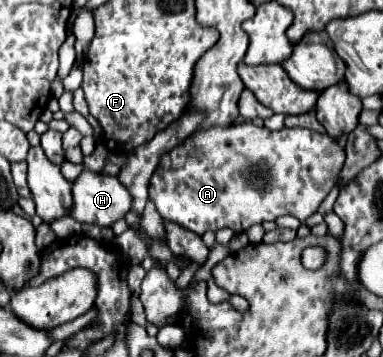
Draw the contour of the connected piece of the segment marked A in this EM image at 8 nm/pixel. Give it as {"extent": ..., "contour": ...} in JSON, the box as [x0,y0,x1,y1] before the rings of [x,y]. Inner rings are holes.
{"extent":[149,122,345,236],"contour":[[[251,122],[231,124],[225,128],[215,126],[193,134],[161,158],[155,174],[151,176],[149,200],[155,204],[163,220],[175,222],[197,236],[223,228],[231,228],[235,234],[241,234],[253,224],[273,222],[285,214],[305,222],[319,210],[329,190],[337,184],[343,164],[345,150],[331,136],[307,128],[281,128],[273,132]]]}

